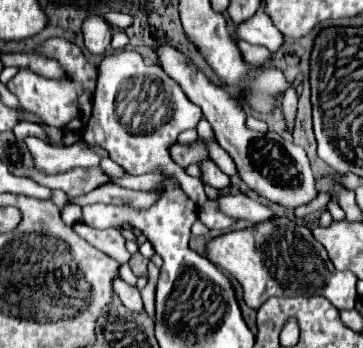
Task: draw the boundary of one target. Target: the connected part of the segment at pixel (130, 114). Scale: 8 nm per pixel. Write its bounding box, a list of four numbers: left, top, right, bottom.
[82,50,208,207]

